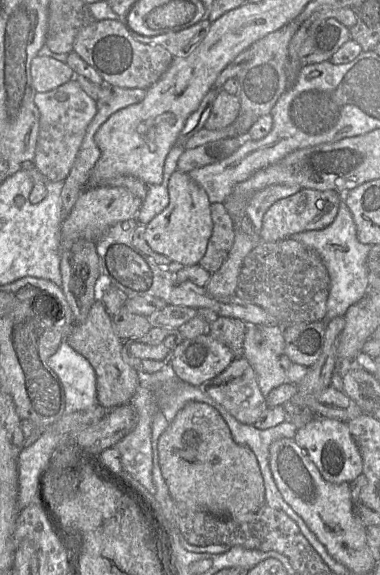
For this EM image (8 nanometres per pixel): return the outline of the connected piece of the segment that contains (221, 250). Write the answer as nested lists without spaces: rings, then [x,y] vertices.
[[[211,203],[210,211],[213,230],[205,255],[201,258],[199,264],[210,274],[213,274],[220,269],[233,246],[236,226],[224,204]]]

